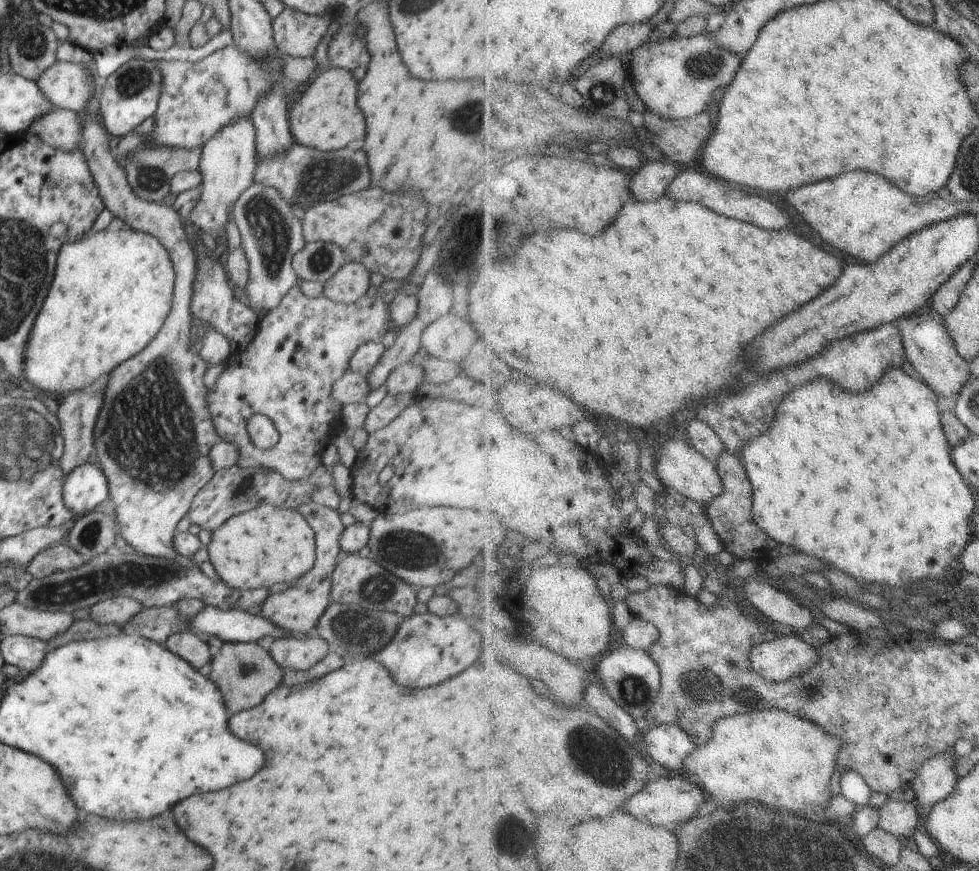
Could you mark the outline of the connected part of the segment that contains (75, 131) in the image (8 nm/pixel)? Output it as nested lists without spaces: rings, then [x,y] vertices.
[[[53,109],[34,120],[28,130],[44,143],[64,151],[82,148],[80,131],[83,116],[68,110]]]

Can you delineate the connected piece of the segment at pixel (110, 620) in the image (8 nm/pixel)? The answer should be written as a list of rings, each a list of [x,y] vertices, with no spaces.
[[[125,596],[106,598],[90,607],[91,618],[100,625],[117,624],[124,626],[130,622],[138,612],[142,612],[143,605],[137,600]]]

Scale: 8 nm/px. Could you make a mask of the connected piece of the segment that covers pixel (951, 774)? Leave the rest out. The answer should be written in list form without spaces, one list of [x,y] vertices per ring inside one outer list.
[[[944,752],[928,760],[917,775],[912,789],[917,795],[916,801],[924,816],[927,816],[938,802],[946,800],[958,786],[960,776],[956,774],[954,764],[956,764],[956,756]]]

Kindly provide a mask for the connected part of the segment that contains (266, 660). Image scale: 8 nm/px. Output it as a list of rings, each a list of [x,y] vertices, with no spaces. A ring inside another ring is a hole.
[[[250,643],[224,644],[222,650],[210,662],[210,675],[207,677],[222,692],[222,698],[226,702],[226,710],[230,714],[258,706],[270,690],[276,690],[278,686],[283,684],[286,671],[282,666],[276,664],[270,656],[269,650],[258,644]]]

